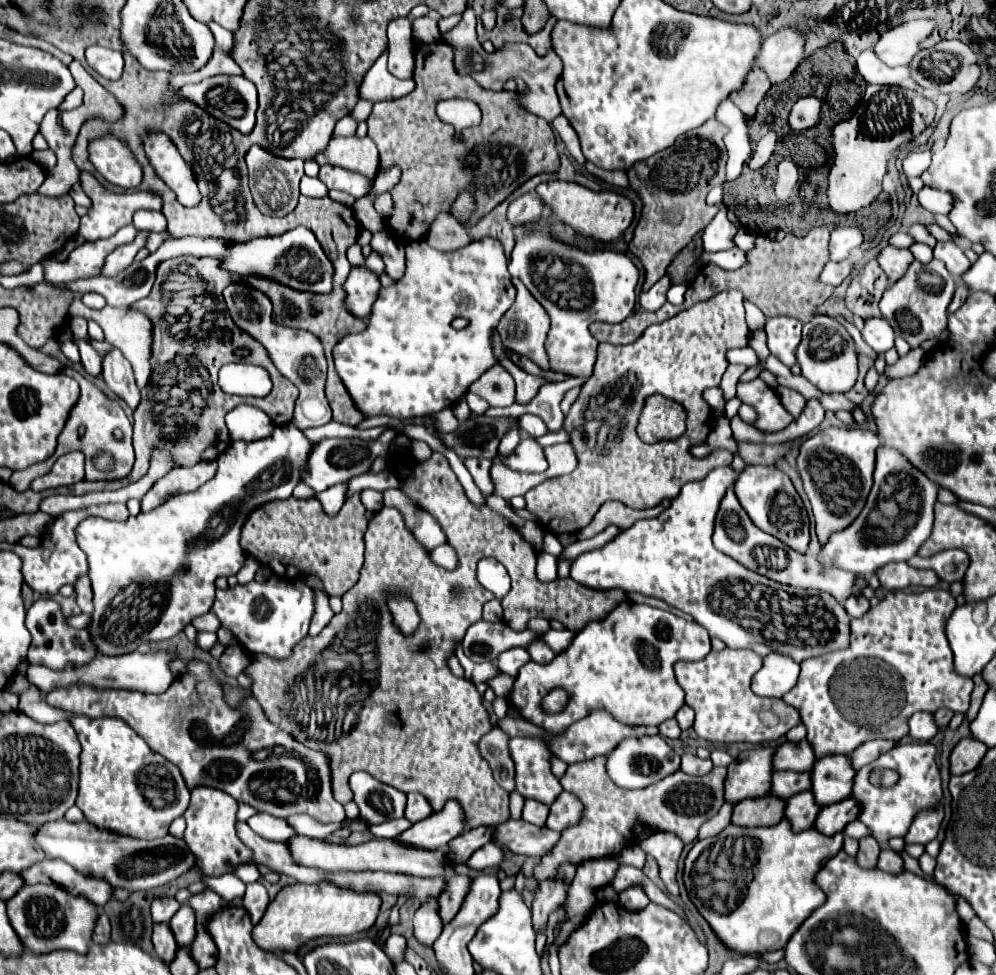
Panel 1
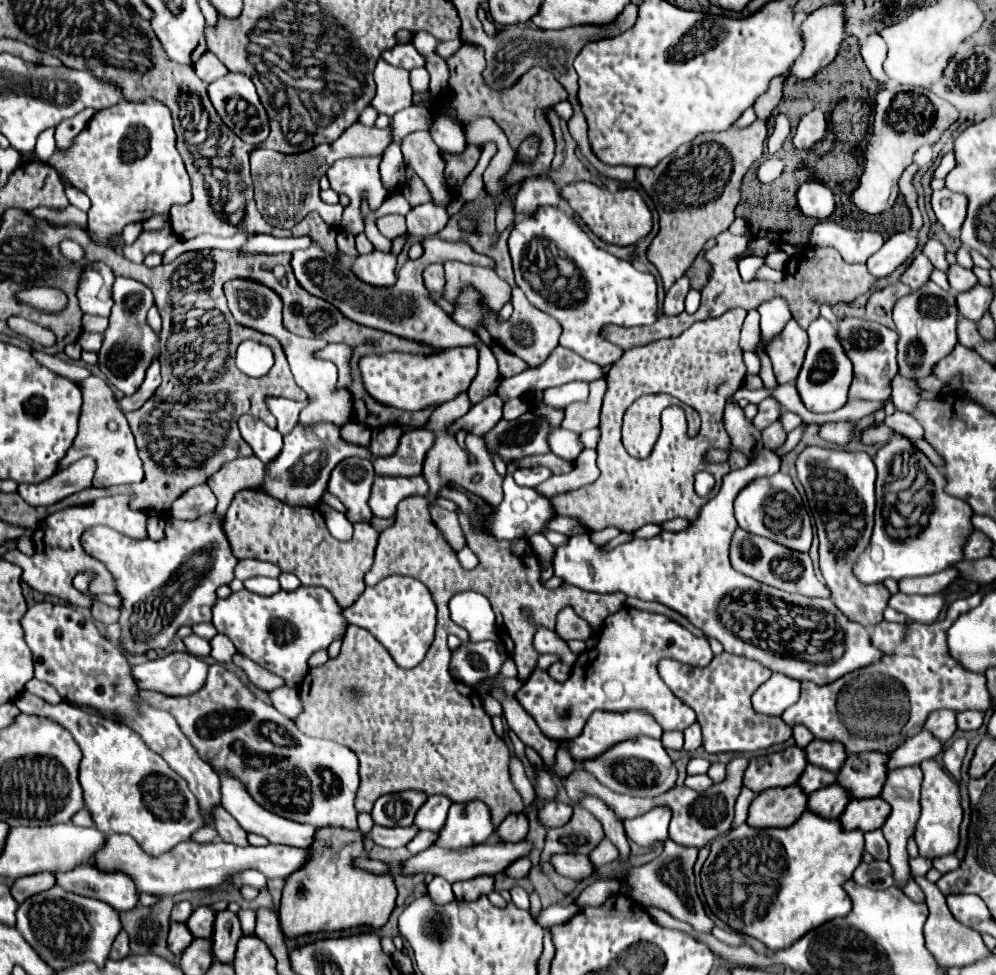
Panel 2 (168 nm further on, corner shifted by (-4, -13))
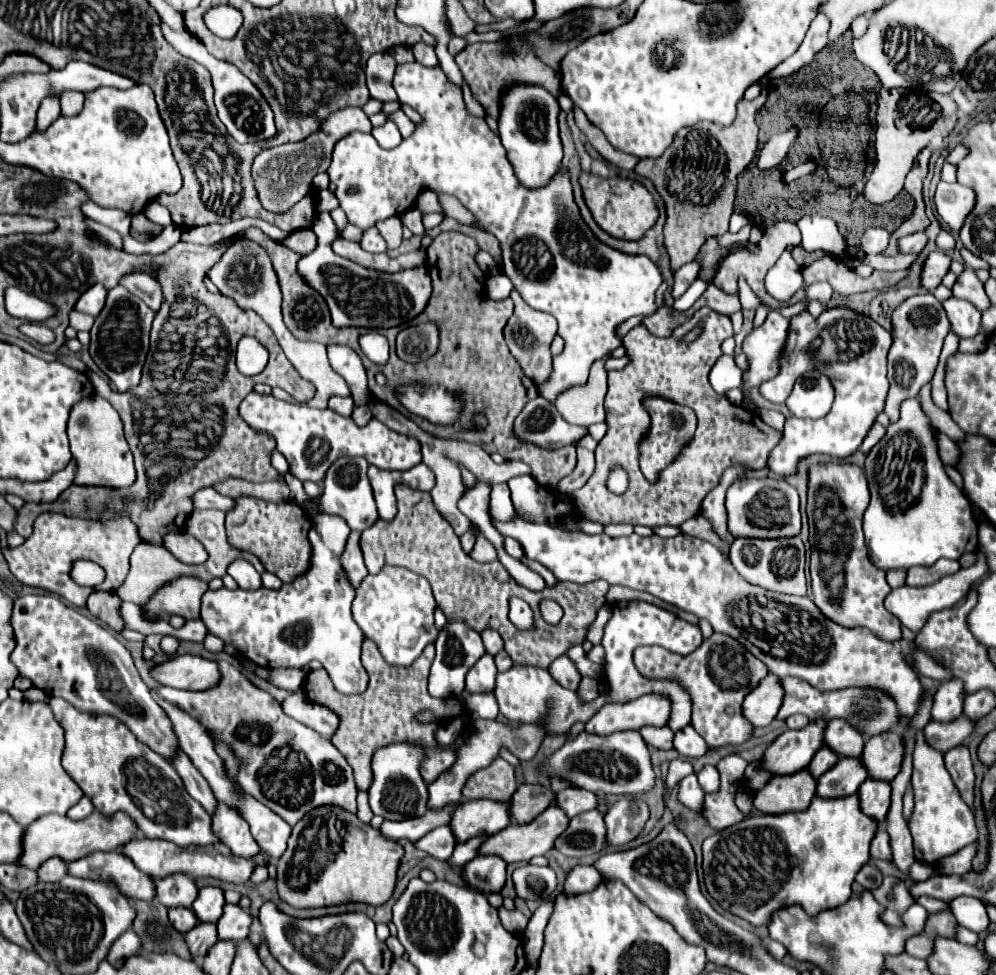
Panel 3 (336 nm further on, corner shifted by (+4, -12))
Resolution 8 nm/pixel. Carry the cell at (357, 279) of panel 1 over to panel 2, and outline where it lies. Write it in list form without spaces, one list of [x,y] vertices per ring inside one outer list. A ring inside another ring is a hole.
[[[378,249],[374,253],[356,257],[352,263],[352,273],[356,273],[360,281],[376,289],[388,289],[396,285],[394,269],[396,269],[396,255],[392,255],[390,251],[382,253]]]

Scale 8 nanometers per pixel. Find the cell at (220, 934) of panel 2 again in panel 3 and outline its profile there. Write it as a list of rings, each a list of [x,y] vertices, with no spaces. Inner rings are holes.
[[[226,904],[224,914],[218,920],[218,938],[220,940],[246,940],[250,934],[254,918],[250,912],[242,910],[238,904]]]

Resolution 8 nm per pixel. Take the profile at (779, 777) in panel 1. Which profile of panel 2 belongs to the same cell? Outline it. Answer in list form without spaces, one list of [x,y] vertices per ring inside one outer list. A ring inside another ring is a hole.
[[[806,765],[804,773],[800,775],[800,779],[796,781],[800,785],[800,789],[804,789],[806,795],[822,789],[822,787],[828,787],[836,781],[836,775],[830,773],[830,771],[824,771],[820,767],[814,767],[814,765]]]

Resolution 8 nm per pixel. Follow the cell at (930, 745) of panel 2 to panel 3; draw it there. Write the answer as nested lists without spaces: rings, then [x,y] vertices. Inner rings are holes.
[[[966,714],[958,716],[956,720],[950,720],[950,722],[936,722],[936,720],[930,720],[924,728],[924,734],[926,734],[926,740],[936,748],[936,750],[942,750],[942,752],[948,752],[960,744],[964,744],[976,730],[976,722],[978,720],[972,720],[968,718]]]

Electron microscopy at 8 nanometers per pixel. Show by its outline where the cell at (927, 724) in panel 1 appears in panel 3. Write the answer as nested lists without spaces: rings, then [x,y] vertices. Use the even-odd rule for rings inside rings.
[[[960,680],[942,682],[938,686],[938,692],[934,694],[932,720],[948,722],[948,720],[958,718],[964,712],[964,698],[966,698],[966,692]]]

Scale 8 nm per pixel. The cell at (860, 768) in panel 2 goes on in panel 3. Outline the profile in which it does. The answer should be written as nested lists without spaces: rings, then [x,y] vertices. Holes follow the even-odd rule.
[[[886,732],[870,738],[862,754],[870,778],[886,782],[896,778],[902,766],[902,758],[904,758],[904,738],[902,734],[896,732]]]

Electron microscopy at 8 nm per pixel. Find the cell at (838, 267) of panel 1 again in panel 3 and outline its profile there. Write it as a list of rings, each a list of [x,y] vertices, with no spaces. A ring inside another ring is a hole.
[[[916,232],[916,234],[910,234],[906,238],[902,238],[898,242],[898,248],[900,252],[920,252],[928,242],[928,236],[924,232]]]

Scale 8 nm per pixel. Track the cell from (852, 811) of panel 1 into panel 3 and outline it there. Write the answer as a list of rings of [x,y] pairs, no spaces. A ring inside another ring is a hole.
[[[868,778],[858,790],[862,812],[876,820],[884,820],[886,810],[890,808],[890,792],[892,792],[890,782],[884,784],[884,780]]]

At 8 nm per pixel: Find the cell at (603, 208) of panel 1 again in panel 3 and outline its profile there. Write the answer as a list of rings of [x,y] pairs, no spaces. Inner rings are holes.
[[[588,172],[580,174],[580,184],[584,190],[584,198],[588,208],[592,210],[594,220],[600,224],[602,230],[606,230],[610,236],[614,238],[622,238],[622,240],[640,240],[646,230],[650,230],[658,216],[660,210],[654,202],[654,196],[636,180],[630,178],[600,178]]]

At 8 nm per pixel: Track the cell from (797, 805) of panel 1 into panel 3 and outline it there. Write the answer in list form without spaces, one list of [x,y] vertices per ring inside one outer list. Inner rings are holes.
[[[840,758],[840,762],[830,768],[824,776],[818,778],[818,796],[824,798],[842,798],[856,794],[860,784],[868,778],[868,770],[864,770],[864,764],[860,764],[858,758]]]

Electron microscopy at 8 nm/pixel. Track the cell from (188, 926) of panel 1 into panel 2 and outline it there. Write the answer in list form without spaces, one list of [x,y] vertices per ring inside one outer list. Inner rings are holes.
[[[198,907],[186,921],[186,925],[194,937],[210,937],[214,925],[214,911],[208,907]]]

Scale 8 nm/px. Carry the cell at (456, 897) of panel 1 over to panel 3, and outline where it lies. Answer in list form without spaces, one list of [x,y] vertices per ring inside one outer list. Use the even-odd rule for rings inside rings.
[[[476,856],[466,864],[464,878],[482,892],[500,892],[506,882],[506,864],[500,856]]]

